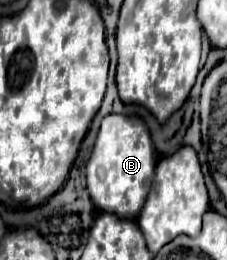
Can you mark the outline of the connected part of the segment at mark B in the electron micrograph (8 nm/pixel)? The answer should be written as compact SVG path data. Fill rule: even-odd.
M124 115L104 117L92 155L86 165L86 189L96 209L112 213L120 219L134 221L154 181L154 169L156 169L156 153L144 121L138 117L124 117Z

